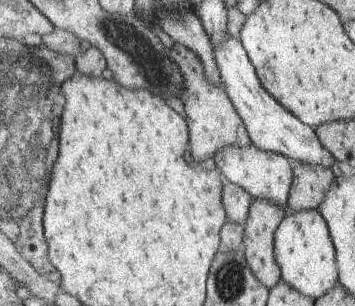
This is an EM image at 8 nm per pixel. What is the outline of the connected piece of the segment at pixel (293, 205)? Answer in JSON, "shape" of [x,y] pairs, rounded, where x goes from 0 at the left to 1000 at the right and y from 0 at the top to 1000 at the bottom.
{"shape":[[[823,526],[828,556],[825,614],[814,637],[811,683],[820,696],[901,683],[946,598],[941,559],[896,536],[854,536]]]}

